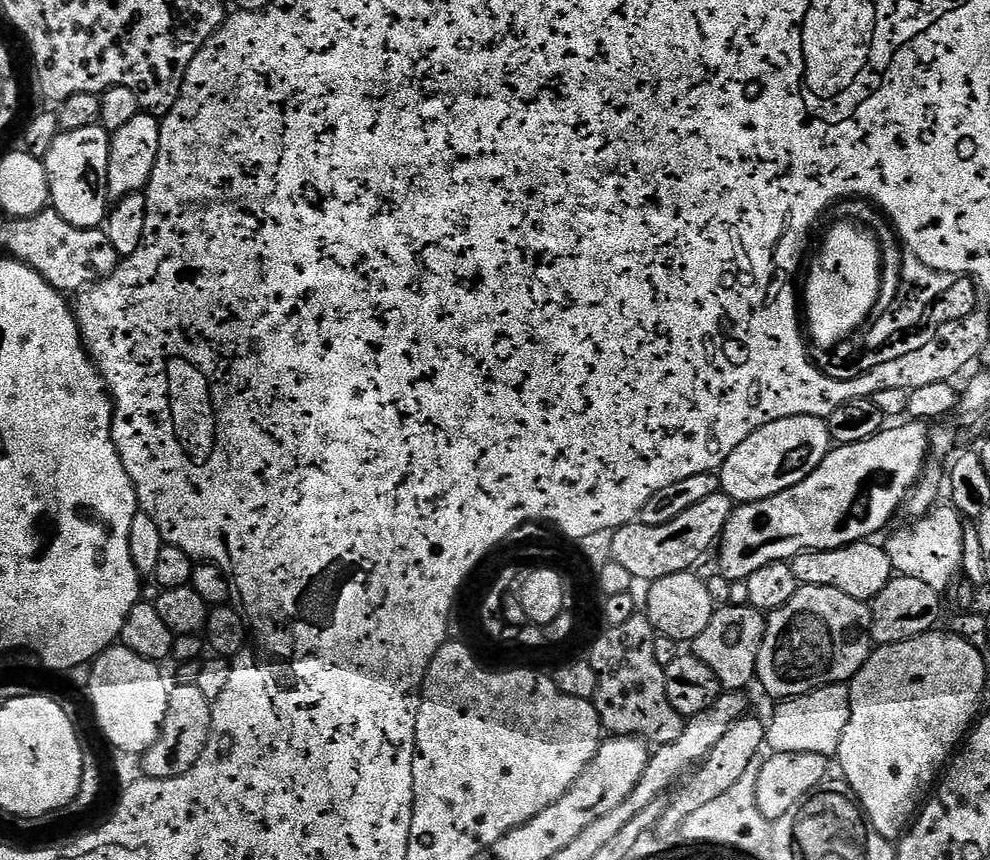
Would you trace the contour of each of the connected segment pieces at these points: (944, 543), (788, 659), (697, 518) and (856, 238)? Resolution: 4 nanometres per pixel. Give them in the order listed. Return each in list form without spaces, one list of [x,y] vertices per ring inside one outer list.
[[[937,506],[926,515],[911,521],[909,528],[900,528],[886,541],[892,570],[896,576],[918,578],[935,592],[944,594],[956,580],[964,564],[964,524],[961,516],[951,506]]]
[[[802,584],[786,606],[767,617],[756,667],[758,684],[780,700],[805,696],[831,684],[848,684],[873,651],[872,610],[865,601],[830,586]]]
[[[724,491],[710,494],[703,502],[696,503],[686,514],[666,522],[663,526],[646,526],[639,522],[623,524],[611,533],[612,553],[610,559],[630,570],[633,581],[651,582],[666,578],[666,574],[678,574],[695,569],[696,563],[717,547],[720,535],[726,530],[734,511],[734,501]]]
[[[836,228],[836,232],[832,232],[832,236],[828,236],[828,244],[824,244],[823,250],[815,250],[813,257],[812,265],[810,265],[810,260],[806,268],[808,281],[805,284],[803,281],[802,284],[802,311],[812,312],[812,332],[816,332],[816,340],[820,340],[820,344],[832,344],[832,340],[840,340],[840,336],[844,336],[844,332],[848,332],[848,328],[860,324],[860,316],[864,316],[864,312],[868,312],[868,304],[872,304],[872,296],[876,296],[876,271],[880,268],[880,256],[876,256],[876,244],[872,244],[872,236],[864,236],[864,232],[856,232],[856,228]]]

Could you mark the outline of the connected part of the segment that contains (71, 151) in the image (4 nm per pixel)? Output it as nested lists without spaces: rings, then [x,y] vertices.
[[[100,124],[94,126],[86,126],[82,130],[70,130],[69,132],[61,132],[58,138],[54,138],[54,146],[50,146],[50,150],[43,156],[44,169],[48,175],[48,199],[50,207],[58,214],[62,214],[62,218],[66,218],[66,222],[70,222],[70,226],[75,228],[99,228],[108,219],[110,211],[110,197],[108,194],[108,155],[110,154],[110,133]]]

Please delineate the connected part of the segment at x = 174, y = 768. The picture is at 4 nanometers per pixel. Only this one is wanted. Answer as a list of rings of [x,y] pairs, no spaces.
[[[177,683],[175,687],[169,691],[168,705],[166,706],[166,718],[162,722],[162,730],[159,738],[154,742],[154,746],[150,746],[148,752],[143,753],[144,760],[143,775],[150,780],[169,780],[170,778],[178,778],[182,774],[186,774],[186,770],[190,770],[198,762],[198,758],[202,754],[202,750],[206,746],[206,742],[210,738],[210,730],[212,729],[212,706],[213,701],[205,698],[202,690],[198,690],[195,684]]]

